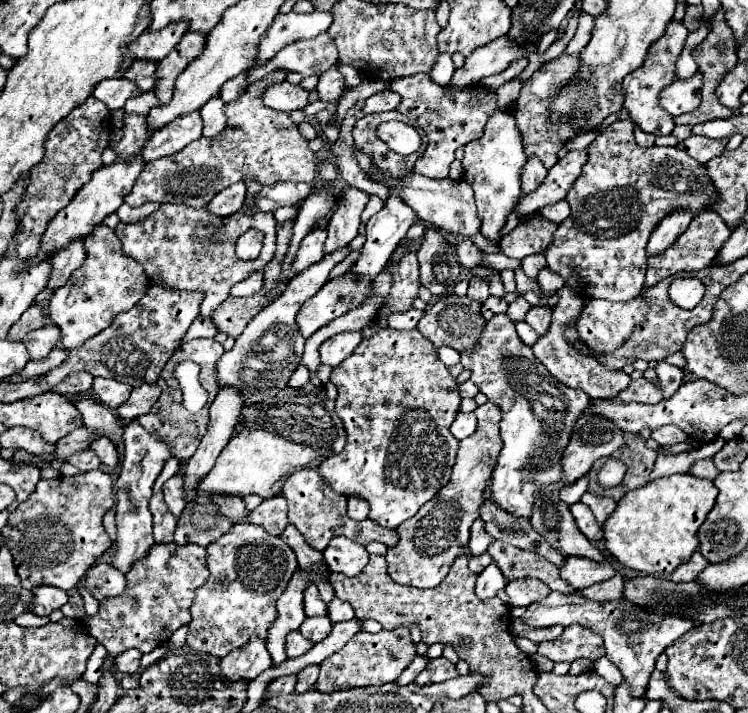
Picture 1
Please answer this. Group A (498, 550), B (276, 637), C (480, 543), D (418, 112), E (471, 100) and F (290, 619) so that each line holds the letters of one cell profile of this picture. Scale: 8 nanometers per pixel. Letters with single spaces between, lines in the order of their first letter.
A
B F
C
D E

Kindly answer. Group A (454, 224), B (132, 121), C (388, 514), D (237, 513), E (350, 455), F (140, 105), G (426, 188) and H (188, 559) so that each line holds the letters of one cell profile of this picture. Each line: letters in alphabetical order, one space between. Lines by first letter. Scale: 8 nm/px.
A G
B
C E
D
F
H

